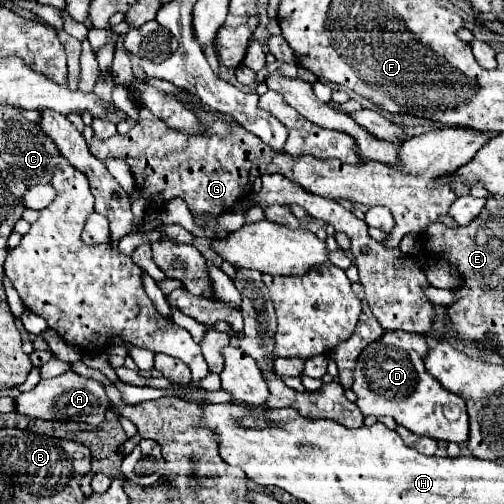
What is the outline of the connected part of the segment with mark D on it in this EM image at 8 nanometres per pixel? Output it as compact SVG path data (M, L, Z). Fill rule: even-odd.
M387 331L377 343L371 343L365 347L365 351L357 359L357 367L353 371L355 383L353 383L353 393L357 395L357 407L361 413L367 415L389 415L397 421L397 425L407 427L409 431L417 433L419 437L431 437L435 441L453 441L461 443L467 441L469 437L469 419L467 419L467 407L463 397L445 391L437 379L433 379L425 371L425 357L427 357L427 341L423 335L413 335L413 333L403 333L403 331Z

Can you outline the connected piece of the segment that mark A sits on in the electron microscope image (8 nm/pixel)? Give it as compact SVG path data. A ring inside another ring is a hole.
M65 371L59 377L39 381L35 389L21 393L15 399L15 411L27 417L45 419L45 421L83 421L91 425L99 425L105 419L105 411L109 409L109 399L101 383L81 377L75 371Z

